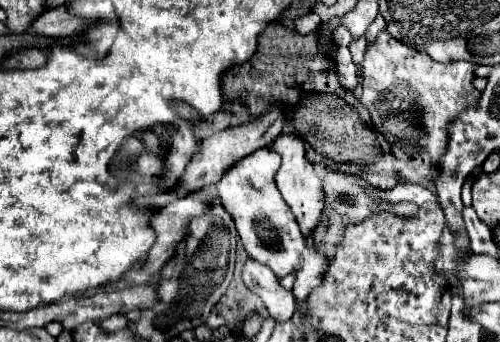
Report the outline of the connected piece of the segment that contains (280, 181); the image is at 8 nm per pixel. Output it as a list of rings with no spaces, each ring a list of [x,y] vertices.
[[[281,134],[275,144],[271,144],[271,148],[275,152],[281,154],[283,162],[281,168],[277,172],[277,186],[283,194],[283,200],[287,202],[287,206],[291,208],[291,212],[295,214],[295,220],[299,224],[299,230],[303,236],[309,236],[315,228],[317,228],[317,220],[325,208],[325,190],[323,190],[323,180],[317,178],[317,174],[313,172],[313,164],[309,164],[309,160],[305,158],[305,142],[301,138],[297,138],[295,134]]]

